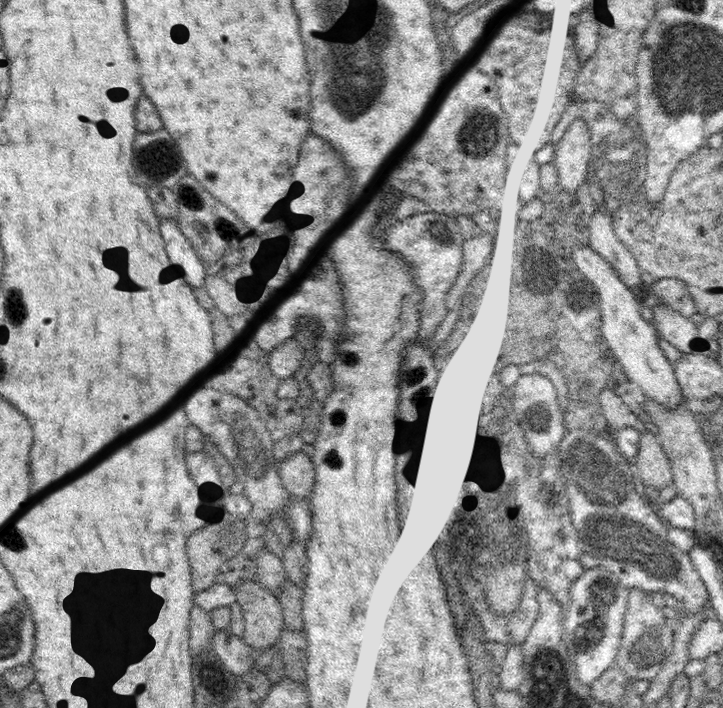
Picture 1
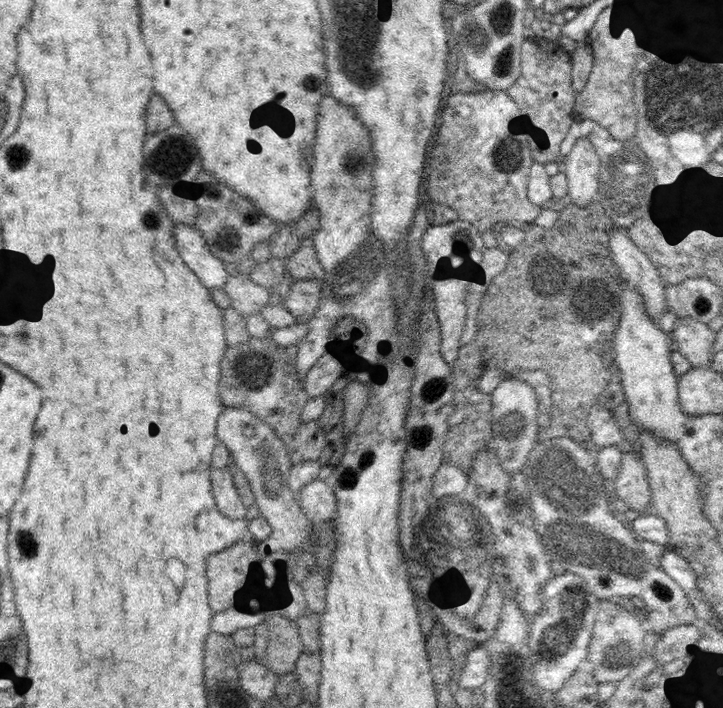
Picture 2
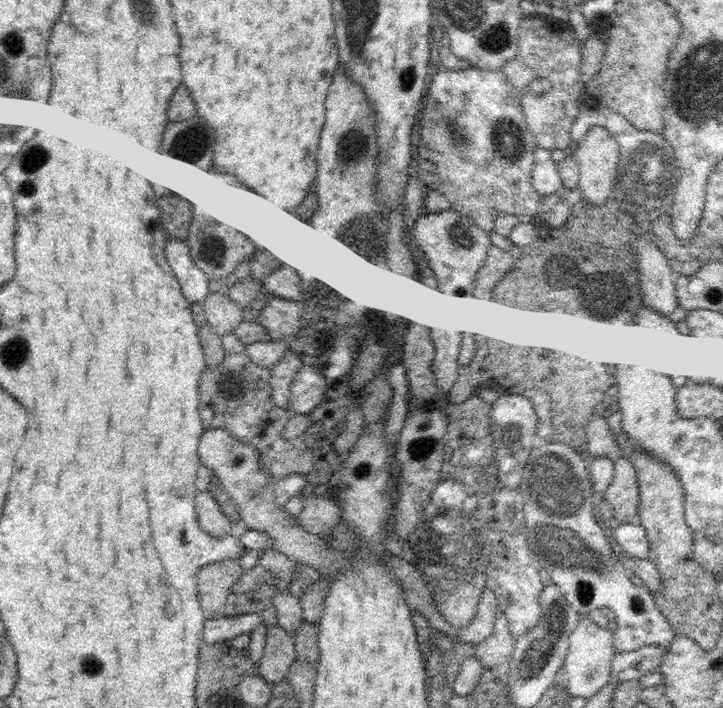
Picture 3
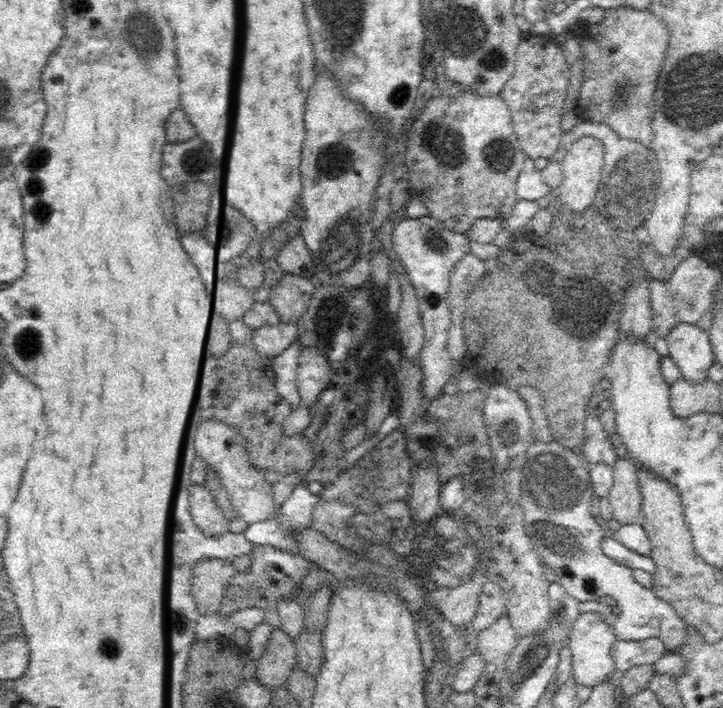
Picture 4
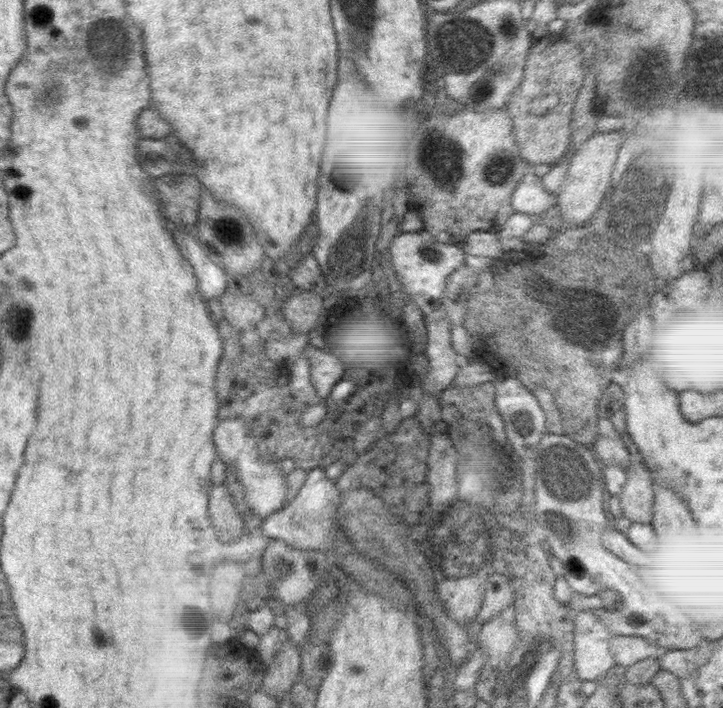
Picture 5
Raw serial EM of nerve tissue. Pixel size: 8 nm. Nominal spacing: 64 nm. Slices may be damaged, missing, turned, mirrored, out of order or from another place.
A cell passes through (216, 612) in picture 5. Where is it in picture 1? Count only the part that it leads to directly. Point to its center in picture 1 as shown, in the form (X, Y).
(214, 544)

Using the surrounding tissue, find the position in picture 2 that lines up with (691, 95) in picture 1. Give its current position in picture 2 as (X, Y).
(683, 115)

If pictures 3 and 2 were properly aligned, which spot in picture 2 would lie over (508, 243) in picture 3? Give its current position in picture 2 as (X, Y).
(501, 248)

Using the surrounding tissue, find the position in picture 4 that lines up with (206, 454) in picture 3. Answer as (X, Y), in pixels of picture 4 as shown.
(203, 439)

